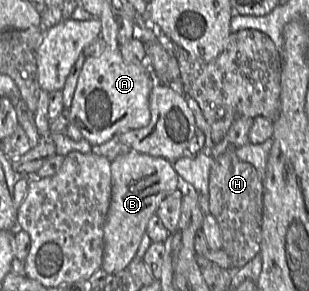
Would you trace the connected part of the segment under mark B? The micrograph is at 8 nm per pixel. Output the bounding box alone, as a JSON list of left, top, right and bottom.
[101,150,182,273]

